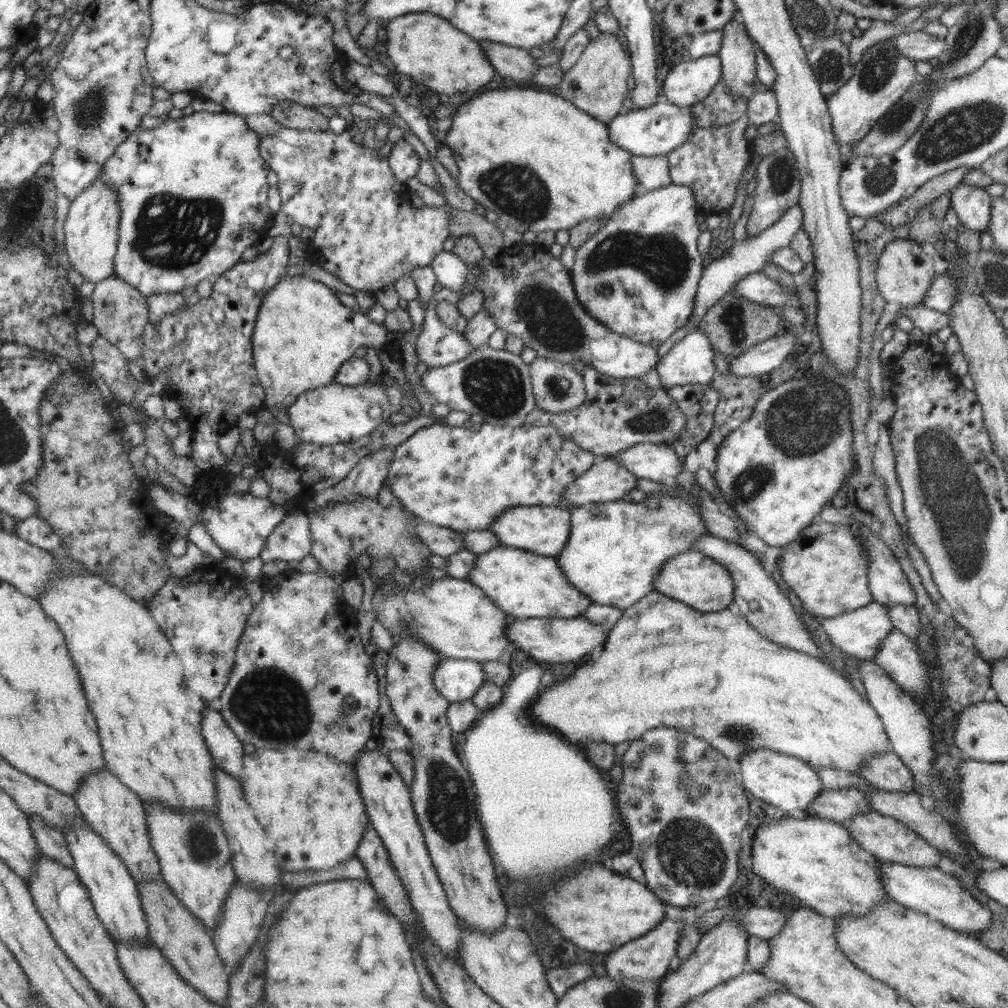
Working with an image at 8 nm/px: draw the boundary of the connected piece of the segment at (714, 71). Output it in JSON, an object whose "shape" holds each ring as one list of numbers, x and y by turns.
{"shape":[[709,55,673,66,662,86,666,99,689,107,708,98,722,79,721,65,717,55]]}

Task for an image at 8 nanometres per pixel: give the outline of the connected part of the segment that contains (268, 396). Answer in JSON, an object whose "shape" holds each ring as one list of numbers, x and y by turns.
{"shape":[[301,273,290,277,284,274,282,280,266,294,259,306,252,337,254,368,259,383,265,392,265,408,274,406,286,410,295,398,306,390,334,383,334,376,342,363,354,357,354,351,360,346,380,349,387,344,385,326,372,322,360,309,355,312,339,301,327,285,313,281]]}

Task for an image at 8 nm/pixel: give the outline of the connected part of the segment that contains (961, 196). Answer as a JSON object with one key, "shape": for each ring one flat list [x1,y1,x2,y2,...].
{"shape":[[959,183,951,192,951,207,959,222,974,232,989,230,992,201,986,189,972,185]]}

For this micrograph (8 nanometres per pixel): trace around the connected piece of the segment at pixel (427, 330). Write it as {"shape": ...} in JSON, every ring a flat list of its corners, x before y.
{"shape":[[436,305,425,309,423,331,416,340,416,354,420,362,428,367,445,367,466,358,474,348,463,333,448,328,437,315]]}

